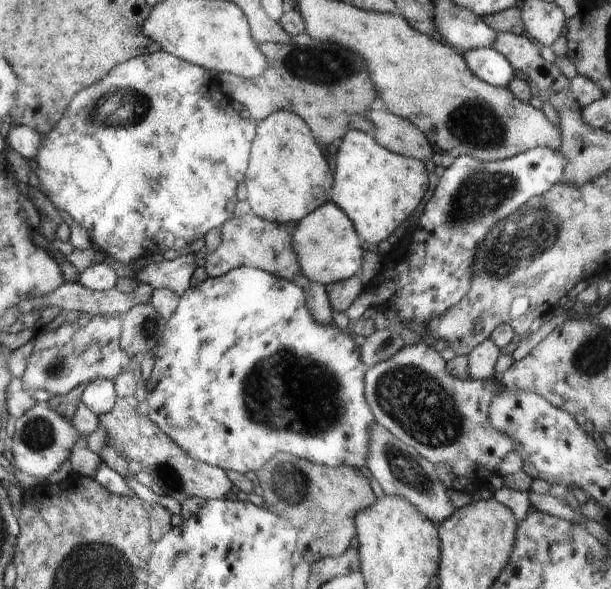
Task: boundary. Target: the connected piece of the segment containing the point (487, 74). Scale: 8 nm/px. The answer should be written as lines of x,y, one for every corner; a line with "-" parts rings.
492,47
468,50
462,56
468,69
490,85
507,87
517,75
507,57

